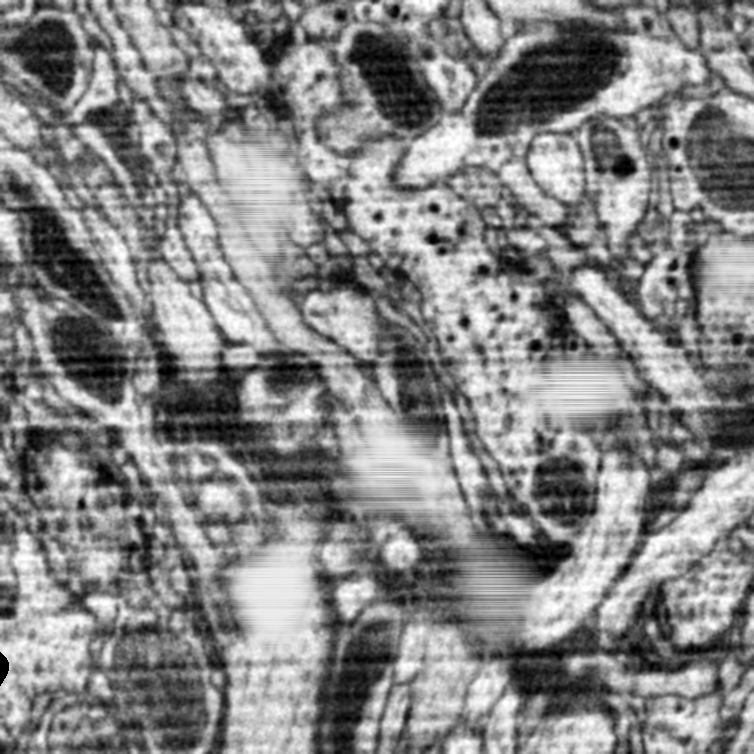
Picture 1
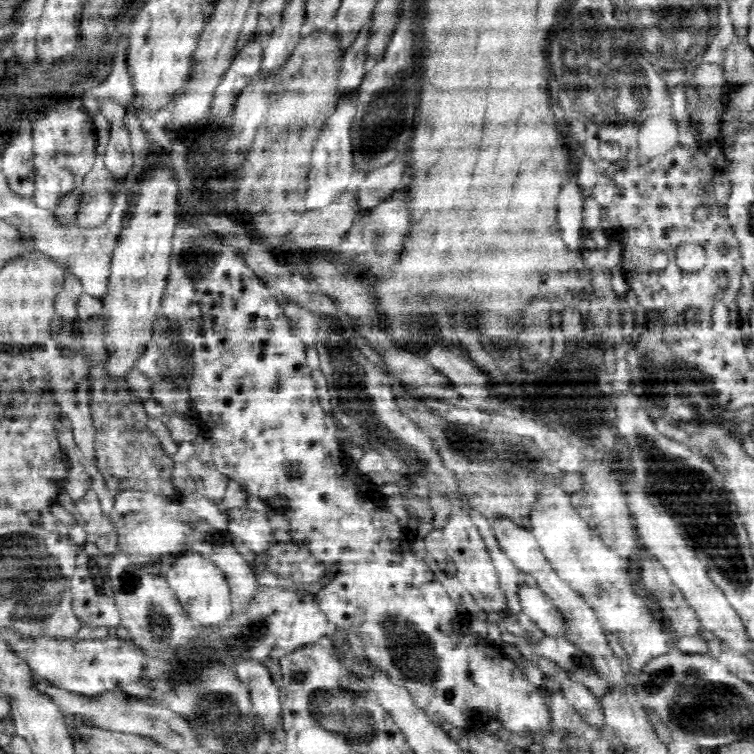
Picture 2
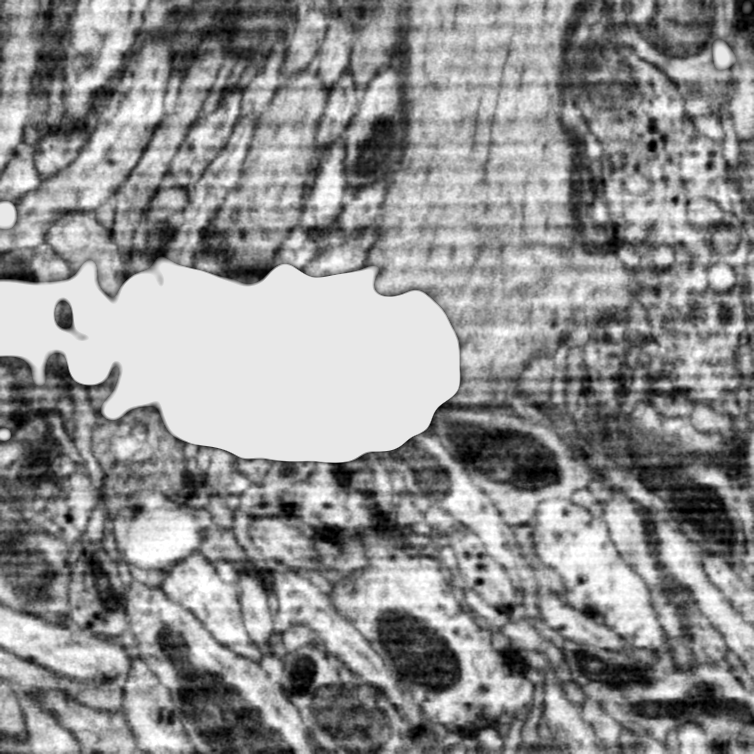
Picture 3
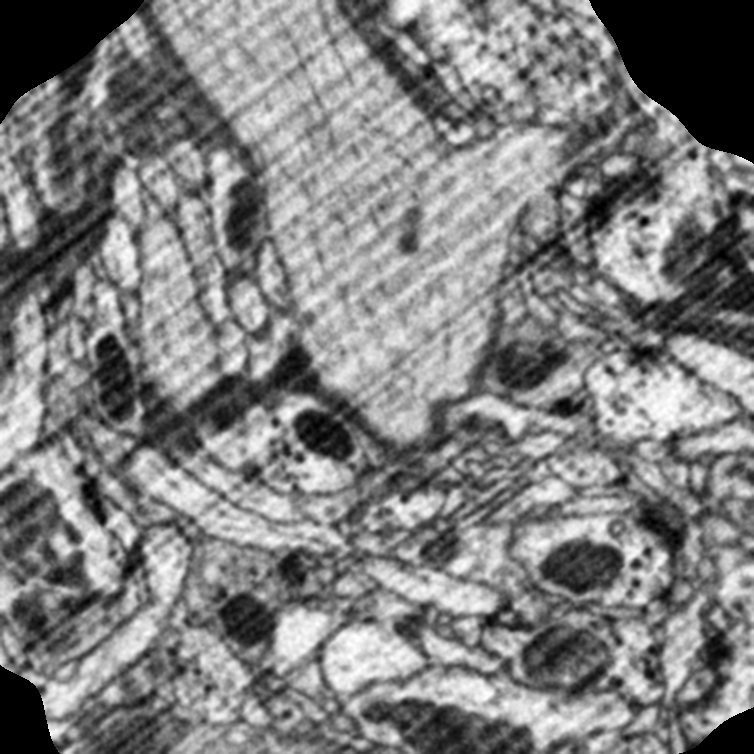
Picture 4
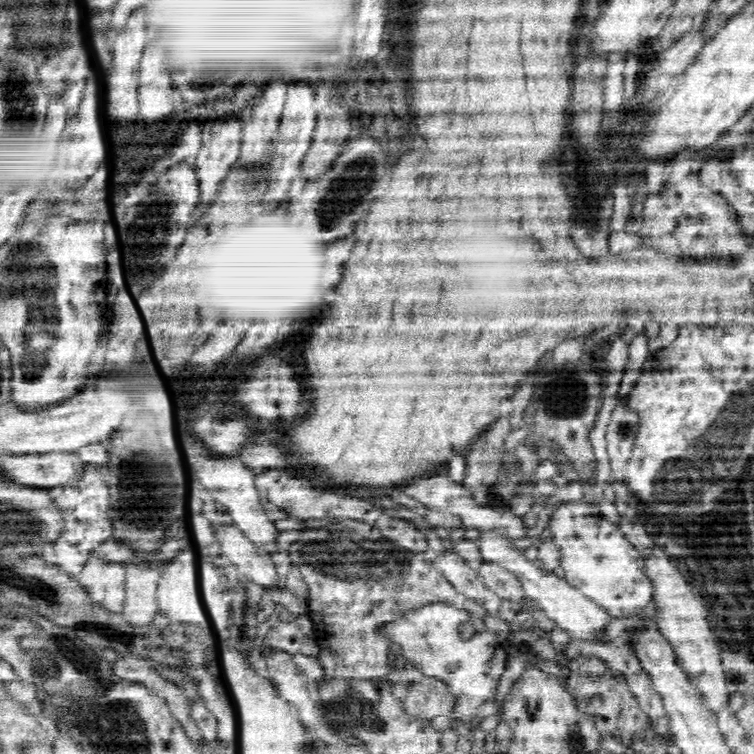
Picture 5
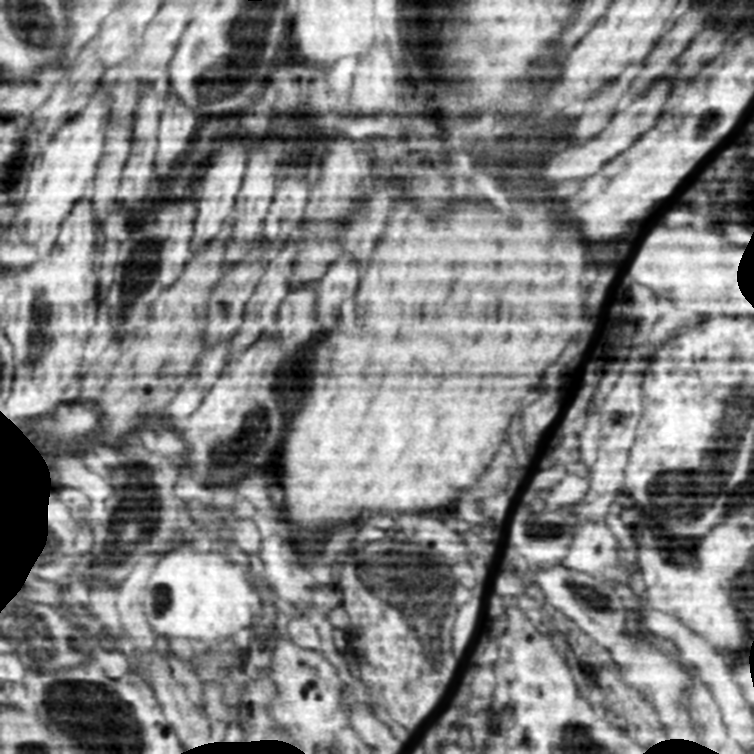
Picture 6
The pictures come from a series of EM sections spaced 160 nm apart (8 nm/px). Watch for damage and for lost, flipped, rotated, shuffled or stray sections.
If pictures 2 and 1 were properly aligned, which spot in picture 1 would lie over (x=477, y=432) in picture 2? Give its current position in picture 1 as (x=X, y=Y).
(x=276, y=324)

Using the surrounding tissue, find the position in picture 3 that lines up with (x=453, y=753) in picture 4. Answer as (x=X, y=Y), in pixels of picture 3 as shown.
(x=213, y=724)

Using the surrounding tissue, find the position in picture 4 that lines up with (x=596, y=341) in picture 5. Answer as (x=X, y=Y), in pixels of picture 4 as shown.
(x=533, y=214)

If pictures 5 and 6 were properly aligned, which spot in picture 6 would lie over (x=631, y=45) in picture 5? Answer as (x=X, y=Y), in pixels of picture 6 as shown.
(x=646, y=52)

